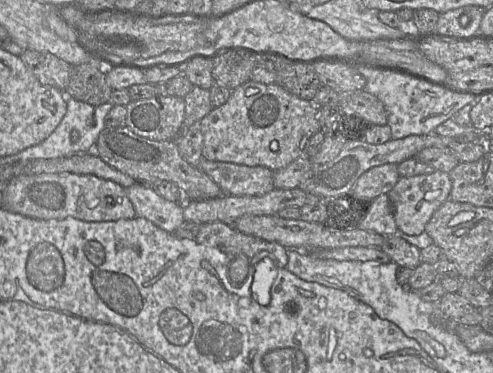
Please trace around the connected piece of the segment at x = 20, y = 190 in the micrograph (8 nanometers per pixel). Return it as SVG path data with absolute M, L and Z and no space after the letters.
M91 174L19 175L1 185L1 188L3 208L35 219L49 220L73 217L88 222L100 222L136 217L134 206L123 186Z

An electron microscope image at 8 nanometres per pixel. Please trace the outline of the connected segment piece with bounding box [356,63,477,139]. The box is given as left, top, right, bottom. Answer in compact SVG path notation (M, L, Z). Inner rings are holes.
M357 63L356 68L366 79L365 90L383 102L387 111L387 124L392 131L392 139L413 134L433 133L437 126L451 119L462 107L473 104L477 99L473 93L433 84L409 75L403 70L362 63Z

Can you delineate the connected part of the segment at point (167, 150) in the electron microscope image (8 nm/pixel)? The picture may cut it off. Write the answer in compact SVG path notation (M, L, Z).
M126 125L105 126L100 132L94 151L105 163L133 178L136 183L155 185L161 181L175 183L185 201L218 198L224 192L207 174L189 164L180 154L175 140L155 141L139 136Z

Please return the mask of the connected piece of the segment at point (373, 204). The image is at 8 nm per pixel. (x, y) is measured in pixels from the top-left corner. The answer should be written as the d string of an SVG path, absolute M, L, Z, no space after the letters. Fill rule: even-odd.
M382 194L368 204L367 213L358 228L373 231L385 237L396 235L398 228L388 194Z

